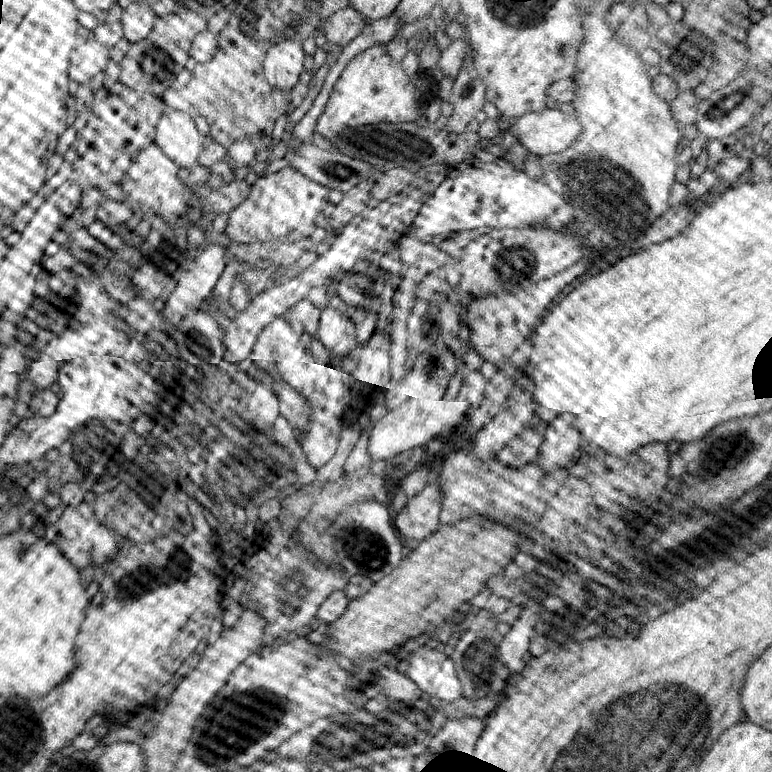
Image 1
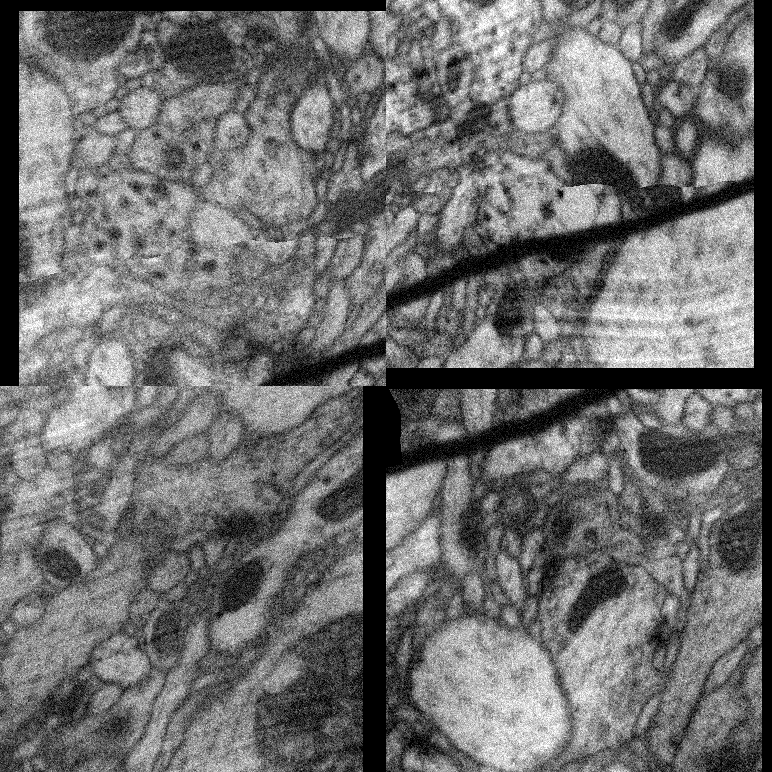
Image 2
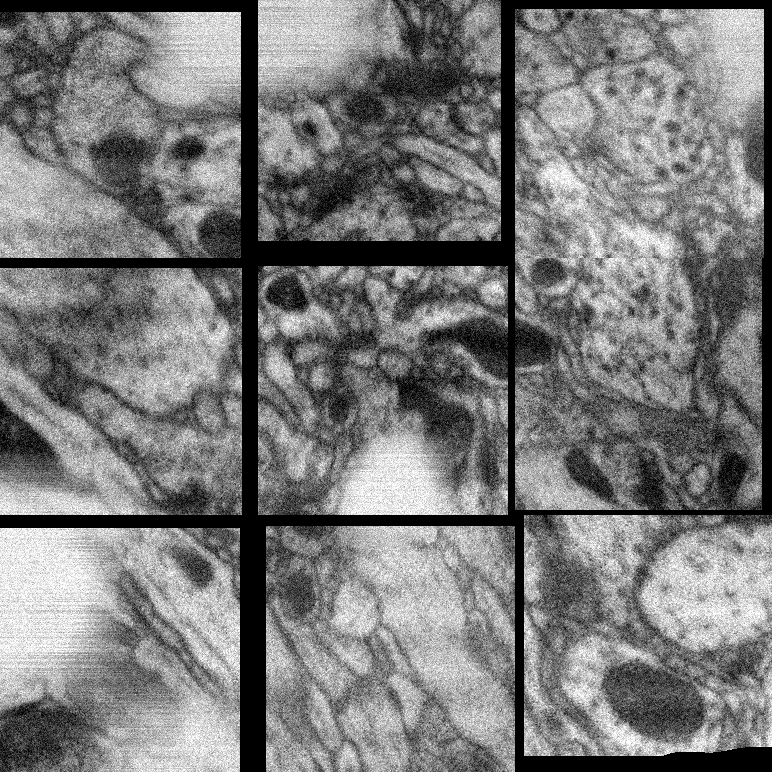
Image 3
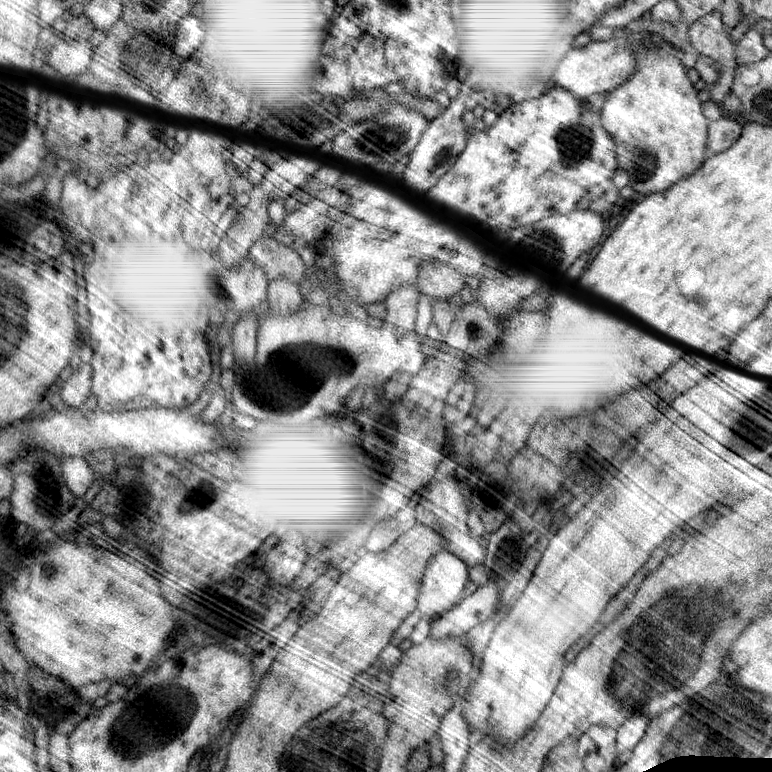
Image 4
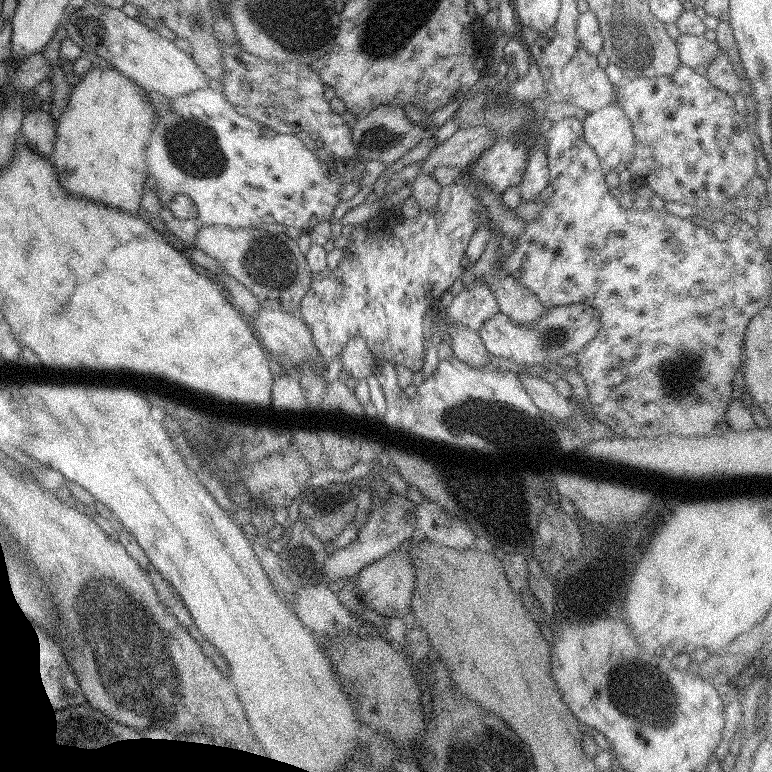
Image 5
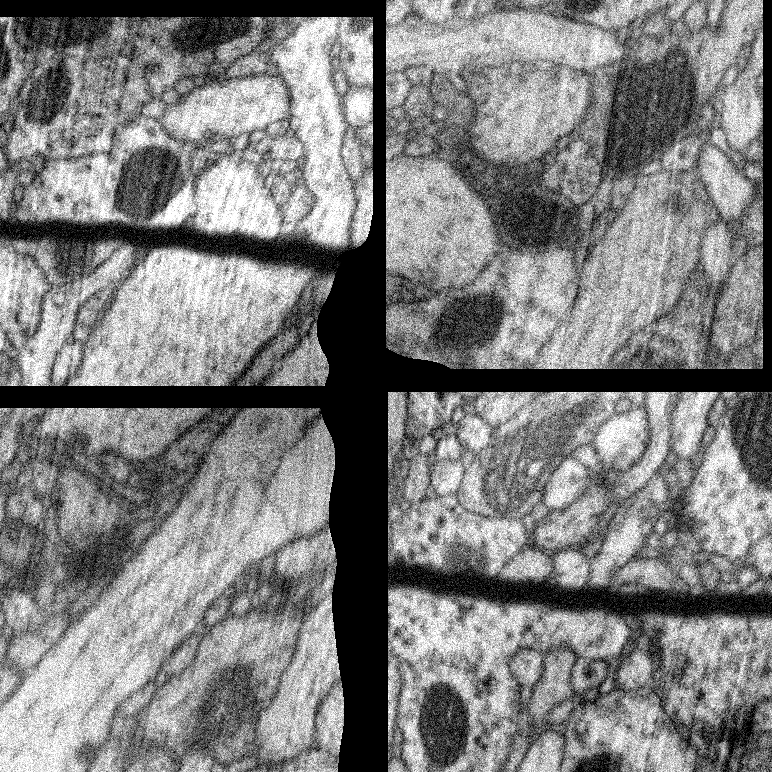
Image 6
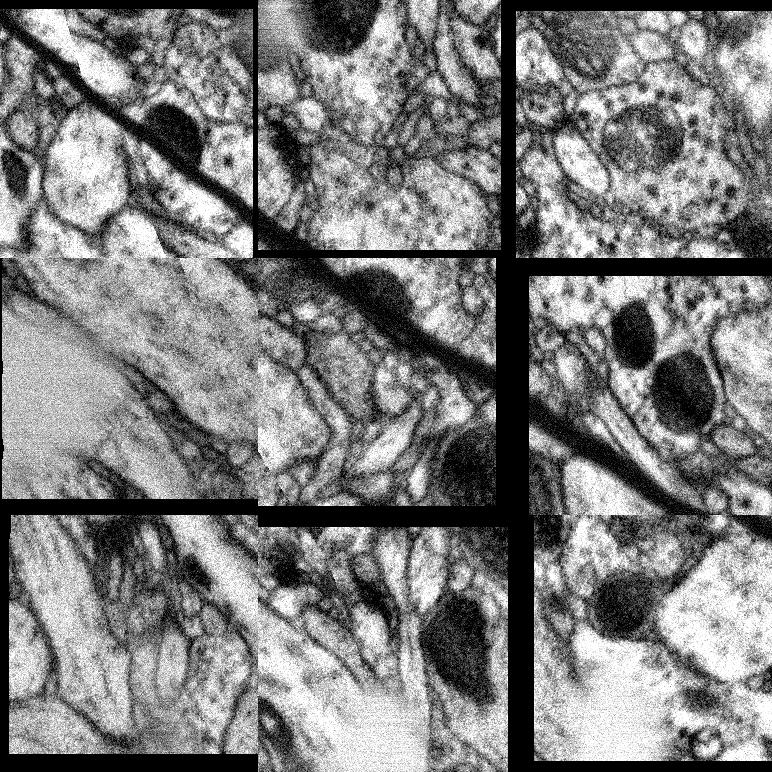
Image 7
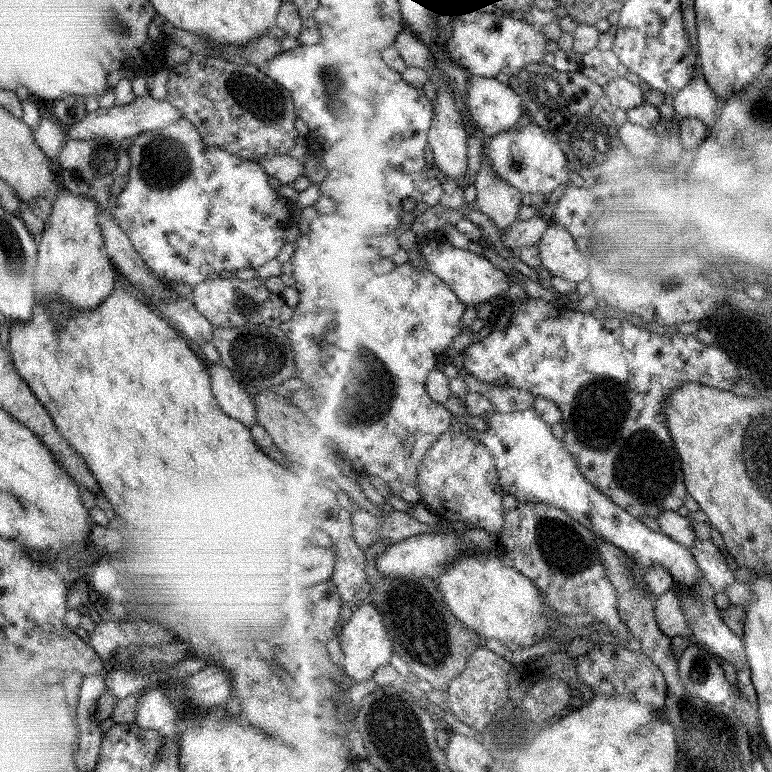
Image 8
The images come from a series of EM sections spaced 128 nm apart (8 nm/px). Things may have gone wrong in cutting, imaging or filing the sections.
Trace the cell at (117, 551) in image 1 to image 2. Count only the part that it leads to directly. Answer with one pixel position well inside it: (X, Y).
(508, 573)

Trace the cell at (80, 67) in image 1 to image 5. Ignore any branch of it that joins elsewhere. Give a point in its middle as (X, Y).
(694, 51)

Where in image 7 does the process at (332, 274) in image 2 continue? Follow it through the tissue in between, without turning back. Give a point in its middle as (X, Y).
(491, 175)

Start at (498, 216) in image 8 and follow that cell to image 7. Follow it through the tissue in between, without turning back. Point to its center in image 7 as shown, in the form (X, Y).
(473, 44)

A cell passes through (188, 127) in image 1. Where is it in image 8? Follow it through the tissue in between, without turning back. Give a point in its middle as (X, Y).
(558, 253)

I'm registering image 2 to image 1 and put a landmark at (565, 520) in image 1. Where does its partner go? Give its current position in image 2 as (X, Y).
(239, 493)

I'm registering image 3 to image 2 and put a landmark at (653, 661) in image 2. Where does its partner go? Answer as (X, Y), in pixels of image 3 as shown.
(547, 538)

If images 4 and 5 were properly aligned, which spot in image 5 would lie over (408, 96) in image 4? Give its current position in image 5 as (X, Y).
(383, 105)

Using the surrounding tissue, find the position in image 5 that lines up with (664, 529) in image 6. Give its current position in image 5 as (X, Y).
(494, 90)

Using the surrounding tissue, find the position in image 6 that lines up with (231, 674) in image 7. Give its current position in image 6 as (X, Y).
(130, 747)

